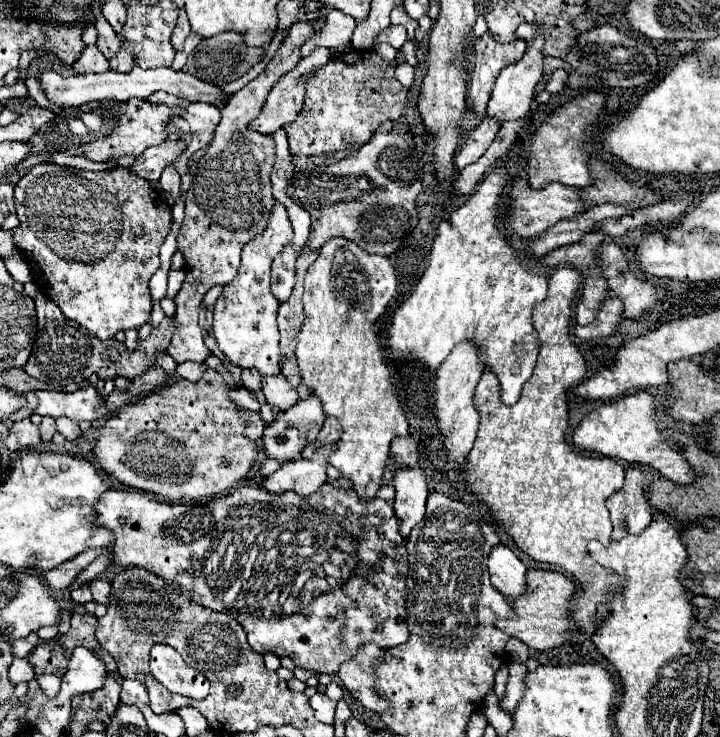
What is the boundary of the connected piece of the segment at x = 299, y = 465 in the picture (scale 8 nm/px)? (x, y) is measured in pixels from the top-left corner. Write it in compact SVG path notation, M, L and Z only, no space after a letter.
M317 449L311 459L297 459L285 463L279 471L269 475L263 481L263 487L271 493L295 491L299 495L311 495L325 483L325 469L329 465L329 453L325 449Z

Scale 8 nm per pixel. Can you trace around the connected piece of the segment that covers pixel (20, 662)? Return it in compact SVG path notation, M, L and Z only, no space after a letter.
M15 659L11 669L9 669L9 677L15 683L19 683L19 681L31 681L35 677L35 667L27 659Z

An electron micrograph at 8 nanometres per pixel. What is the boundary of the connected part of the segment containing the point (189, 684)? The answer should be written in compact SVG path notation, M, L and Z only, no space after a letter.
M153 645L151 649L151 673L171 693L203 699L209 695L207 677L189 667L183 657L167 645Z

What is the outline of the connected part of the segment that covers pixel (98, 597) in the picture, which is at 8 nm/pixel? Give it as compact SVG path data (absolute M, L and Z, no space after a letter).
M93 579L87 585L89 585L95 601L99 601L103 605L109 603L109 581L105 581L105 579Z

